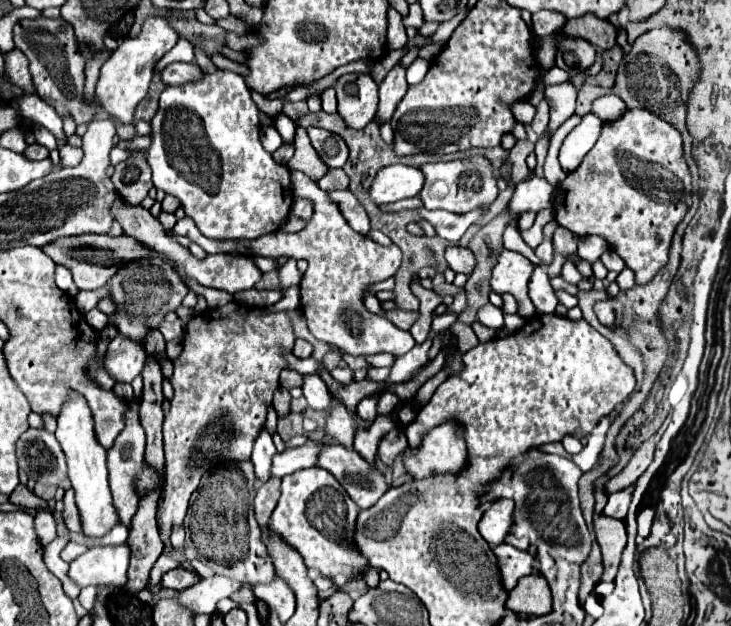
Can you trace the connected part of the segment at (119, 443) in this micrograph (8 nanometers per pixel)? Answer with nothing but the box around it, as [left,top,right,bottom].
[107,402,145,528]

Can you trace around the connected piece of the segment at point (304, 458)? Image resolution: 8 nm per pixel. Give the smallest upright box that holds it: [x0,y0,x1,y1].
[273,438,333,476]

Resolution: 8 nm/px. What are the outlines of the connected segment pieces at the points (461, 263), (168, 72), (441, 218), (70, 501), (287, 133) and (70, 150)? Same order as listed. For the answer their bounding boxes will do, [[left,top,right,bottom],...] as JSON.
[[445,246,475,276],[161,62,199,86],[419,208,487,244],[63,488,81,532],[275,112,296,143],[59,144,83,168]]

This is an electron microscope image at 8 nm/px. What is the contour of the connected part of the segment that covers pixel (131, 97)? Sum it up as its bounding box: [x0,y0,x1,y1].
[95,16,179,124]

